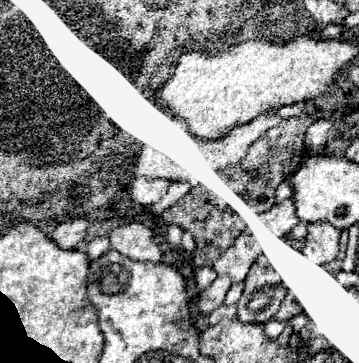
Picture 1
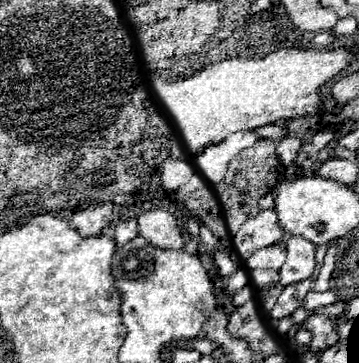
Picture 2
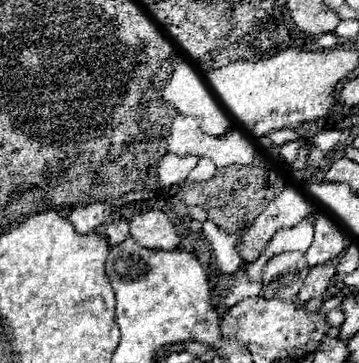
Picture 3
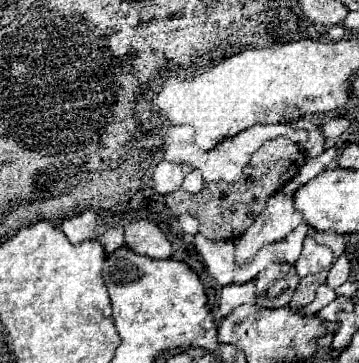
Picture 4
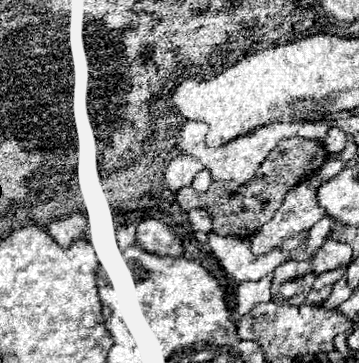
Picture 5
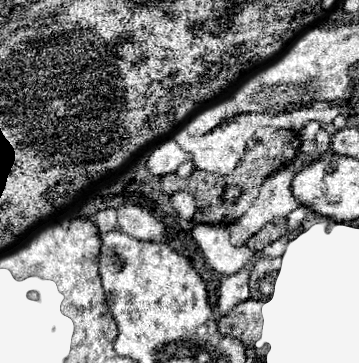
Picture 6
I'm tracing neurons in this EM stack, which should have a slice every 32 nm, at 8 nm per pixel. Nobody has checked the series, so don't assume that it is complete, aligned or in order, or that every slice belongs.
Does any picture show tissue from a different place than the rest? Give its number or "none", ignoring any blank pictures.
none

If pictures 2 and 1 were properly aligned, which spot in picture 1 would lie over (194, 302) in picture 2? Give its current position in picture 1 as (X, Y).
(172, 315)

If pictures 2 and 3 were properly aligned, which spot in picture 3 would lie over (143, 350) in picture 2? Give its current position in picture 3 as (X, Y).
(133, 353)

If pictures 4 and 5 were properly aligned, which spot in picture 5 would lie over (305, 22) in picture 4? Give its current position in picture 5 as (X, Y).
(322, 19)

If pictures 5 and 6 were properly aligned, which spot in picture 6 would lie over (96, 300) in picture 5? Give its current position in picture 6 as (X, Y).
(97, 286)

